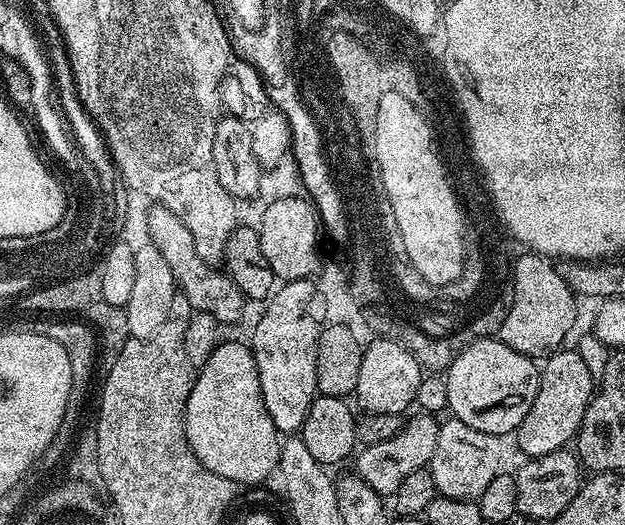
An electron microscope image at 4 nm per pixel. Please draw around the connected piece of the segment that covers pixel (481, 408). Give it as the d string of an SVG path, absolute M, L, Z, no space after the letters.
M482 336L463 347L445 371L449 413L480 432L513 435L536 400L539 373L539 363L531 355L508 348L497 337Z

